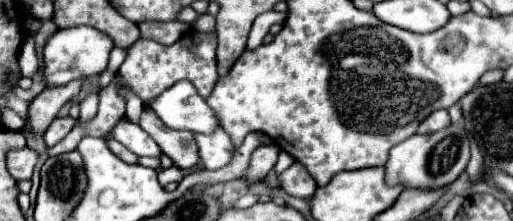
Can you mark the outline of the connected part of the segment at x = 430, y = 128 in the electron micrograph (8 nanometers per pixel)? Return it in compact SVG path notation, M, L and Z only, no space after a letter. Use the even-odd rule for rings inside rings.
M437 110L437 112L433 112L425 122L421 122L421 124L419 124L417 134L431 134L431 132L439 132L439 130L447 128L449 124L451 124L449 112L447 112L447 110Z

